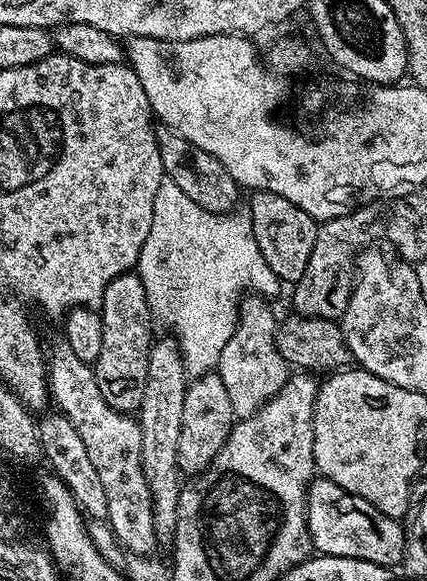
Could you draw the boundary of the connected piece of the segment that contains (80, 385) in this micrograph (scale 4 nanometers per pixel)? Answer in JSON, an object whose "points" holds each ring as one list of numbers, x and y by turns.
{"points":[[57,340,57,345,53,347,52,353,47,354,48,362,48,390,51,400,56,401,55,408,63,413,70,423,74,423,74,431,78,431,78,436,82,438,82,443,86,443,86,452,90,454,90,459,94,463,98,476,102,479,102,487,106,487,106,507,108,516,106,524,111,527,112,534,120,540,129,554,137,557,147,557,157,552,156,531,154,529,154,507,152,506,152,496,150,487,146,483,146,475,142,475,142,431,139,420,135,416,119,413,102,399,102,391,98,391,96,374,93,366,82,363,74,351,64,340]]}

